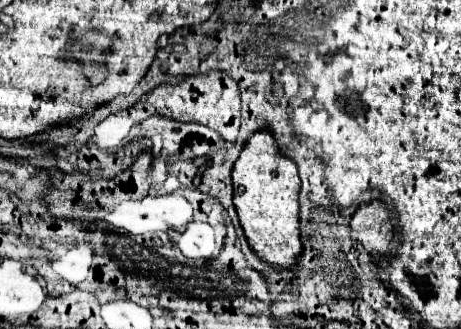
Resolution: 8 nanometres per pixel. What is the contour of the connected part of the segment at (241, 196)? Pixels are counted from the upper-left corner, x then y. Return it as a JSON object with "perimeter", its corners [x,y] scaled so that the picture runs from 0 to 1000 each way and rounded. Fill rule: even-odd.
{"perimeter":[[[560,392],[534,429],[516,489],[508,495],[503,556],[508,623],[542,751],[573,793],[603,812],[629,812],[655,757],[646,696],[651,538],[646,502],[629,477],[612,471],[586,392]]]}

